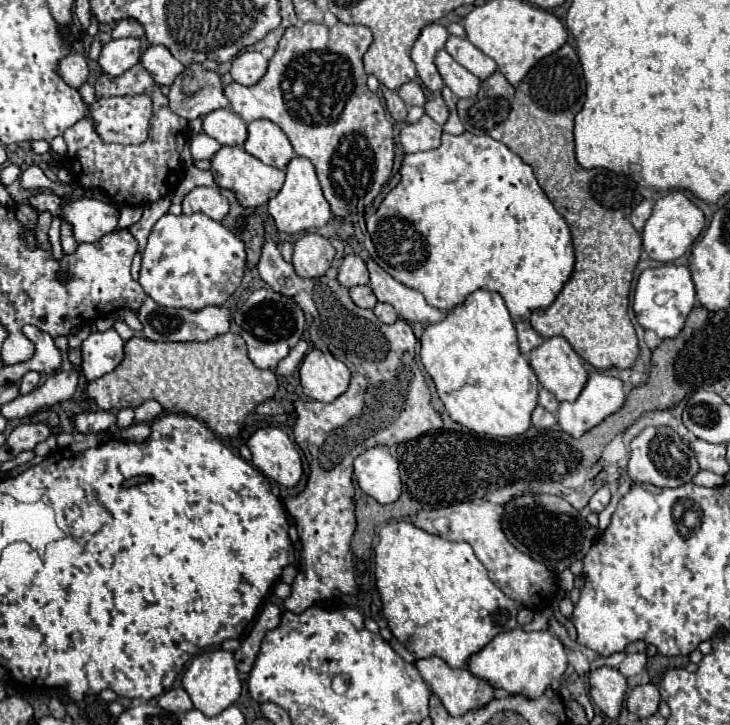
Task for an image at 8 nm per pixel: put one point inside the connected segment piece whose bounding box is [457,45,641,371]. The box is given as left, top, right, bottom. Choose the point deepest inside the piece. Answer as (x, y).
(534, 120)

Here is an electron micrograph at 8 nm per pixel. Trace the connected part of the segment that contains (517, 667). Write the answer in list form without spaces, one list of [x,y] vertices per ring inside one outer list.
[[[513,629],[507,633],[499,633],[489,645],[485,645],[485,649],[481,649],[481,653],[475,653],[469,659],[469,669],[473,669],[473,673],[477,673],[477,677],[485,677],[485,681],[493,681],[493,685],[497,685],[497,689],[505,689],[511,695],[525,695],[525,697],[539,697],[553,679],[561,679],[561,675],[567,669],[567,653],[565,653],[565,645],[553,637],[549,631],[523,631],[523,629]]]

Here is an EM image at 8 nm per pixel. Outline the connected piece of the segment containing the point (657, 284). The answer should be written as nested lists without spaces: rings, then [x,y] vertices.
[[[661,265],[653,269],[645,269],[637,281],[635,287],[635,299],[633,299],[633,311],[641,323],[643,329],[655,331],[661,339],[677,337],[677,333],[683,329],[687,315],[697,303],[697,291],[691,279],[691,273],[683,265]]]

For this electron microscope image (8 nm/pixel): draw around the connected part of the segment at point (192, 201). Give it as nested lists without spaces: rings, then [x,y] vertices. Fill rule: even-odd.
[[[195,187],[191,193],[183,199],[183,213],[205,213],[207,217],[215,221],[223,221],[223,217],[229,213],[227,199],[213,187]]]

